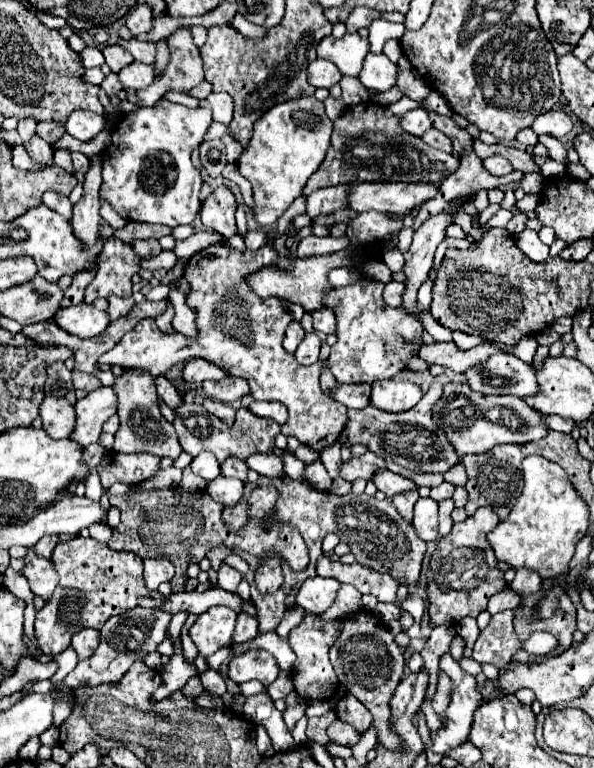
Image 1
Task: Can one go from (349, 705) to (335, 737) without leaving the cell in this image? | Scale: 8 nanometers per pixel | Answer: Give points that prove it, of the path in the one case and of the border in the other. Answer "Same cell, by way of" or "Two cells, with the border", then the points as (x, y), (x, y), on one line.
Two cells, with the border (338, 718), (341, 719), (343, 722), (349, 723), (349, 726), (353, 726), (353, 728), (355, 728), (355, 730), (357, 730), (357, 732), (361, 734)

